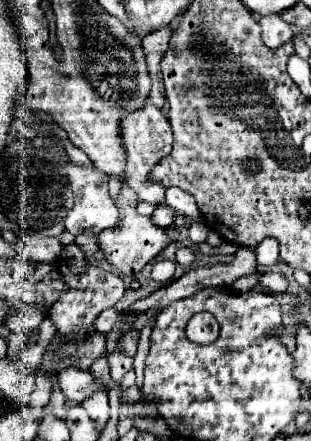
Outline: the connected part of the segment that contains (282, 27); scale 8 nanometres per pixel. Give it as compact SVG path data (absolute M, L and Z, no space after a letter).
M268 15L260 19L262 27L262 41L270 49L278 49L286 41L292 39L292 29L288 23L284 23L278 15Z

